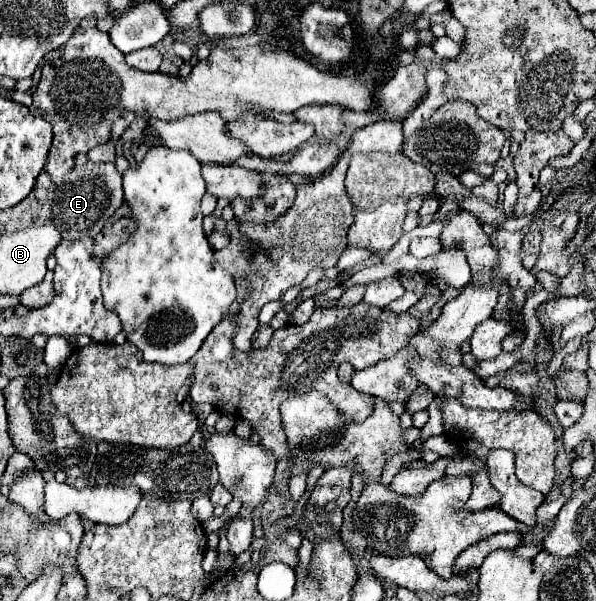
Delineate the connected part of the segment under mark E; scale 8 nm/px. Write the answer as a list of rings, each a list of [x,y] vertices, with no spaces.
[[[89,160],[83,166],[75,166],[65,176],[65,182],[55,188],[51,220],[59,228],[61,238],[81,240],[101,232],[105,222],[121,208],[123,202],[121,172],[117,172],[115,164],[95,164]]]

